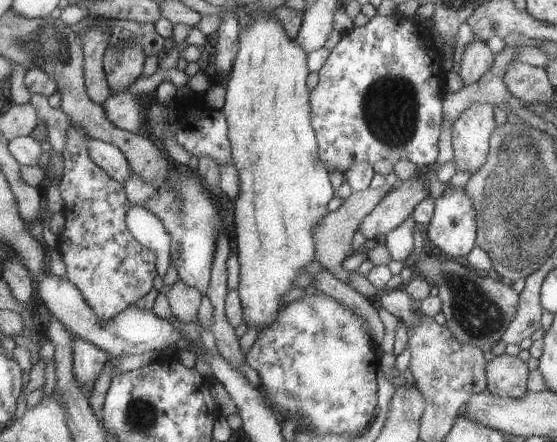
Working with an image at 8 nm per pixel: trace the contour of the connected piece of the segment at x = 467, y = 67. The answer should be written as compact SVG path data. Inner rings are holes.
M475 39L465 47L456 76L463 78L467 86L477 83L494 66L495 56L485 40Z

